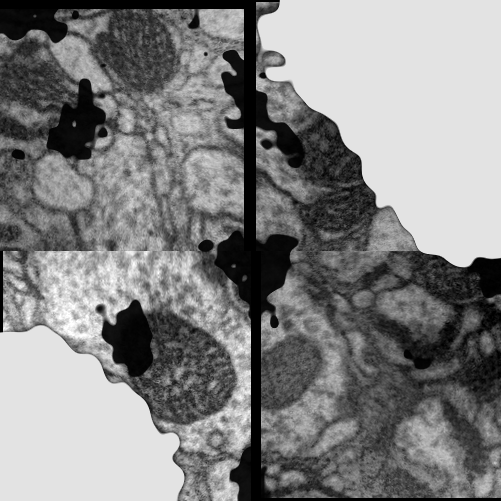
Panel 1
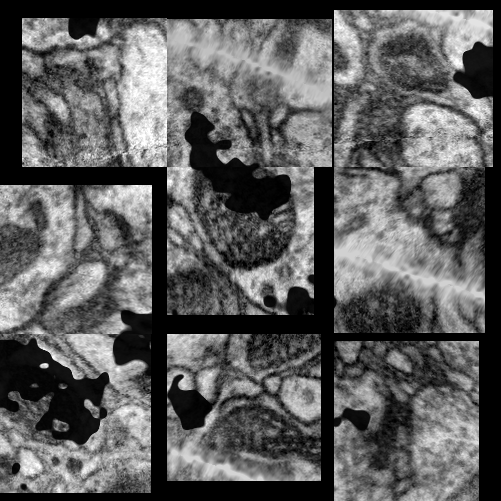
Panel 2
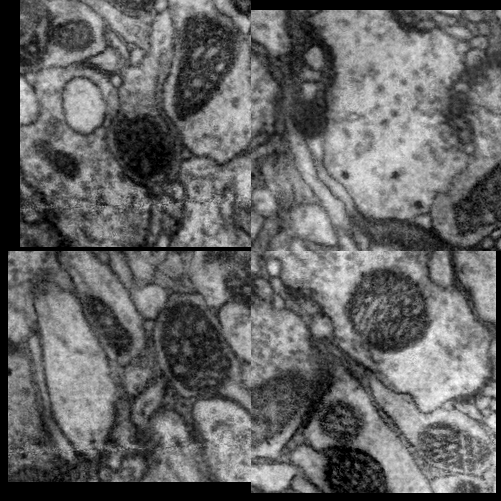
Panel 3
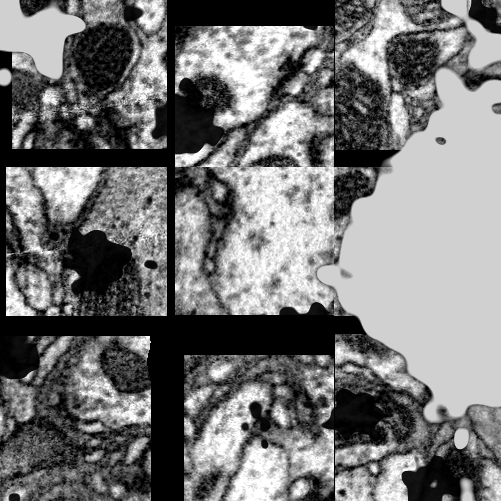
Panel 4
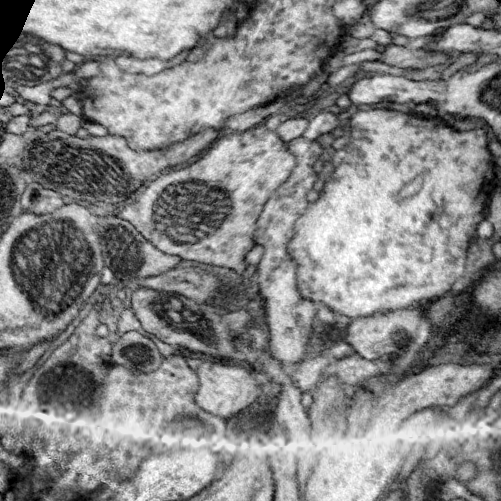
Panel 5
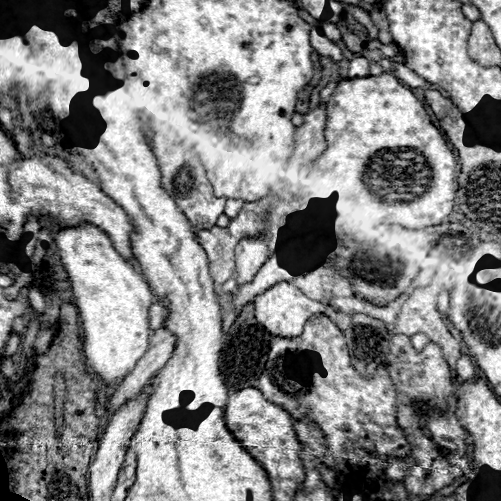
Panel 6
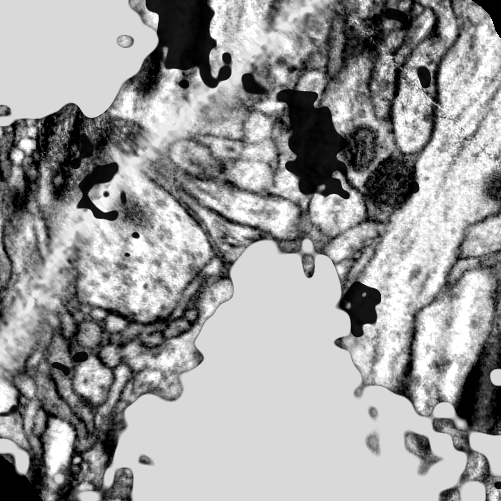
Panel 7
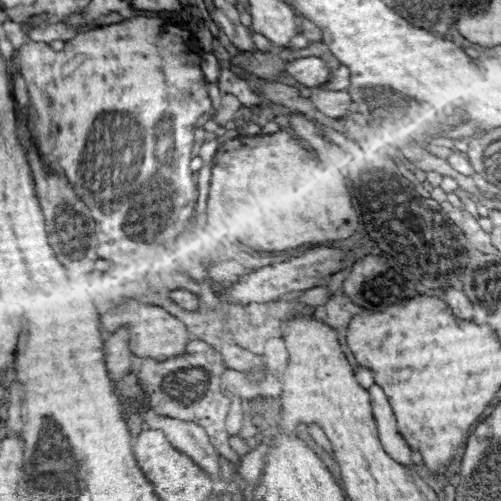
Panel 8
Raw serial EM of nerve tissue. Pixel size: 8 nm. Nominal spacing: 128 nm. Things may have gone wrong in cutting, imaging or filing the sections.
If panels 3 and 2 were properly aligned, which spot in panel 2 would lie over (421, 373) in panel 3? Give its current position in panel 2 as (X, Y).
(279, 289)

